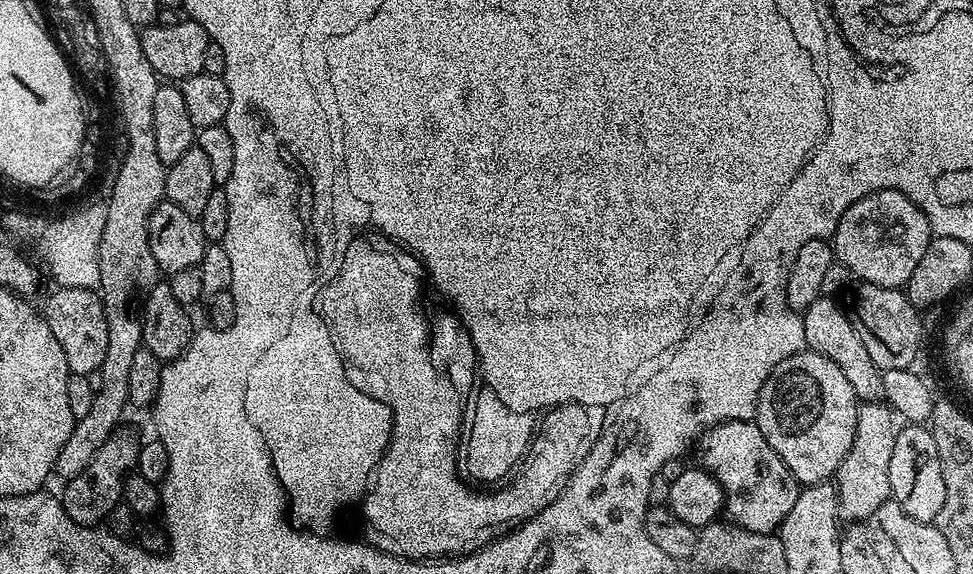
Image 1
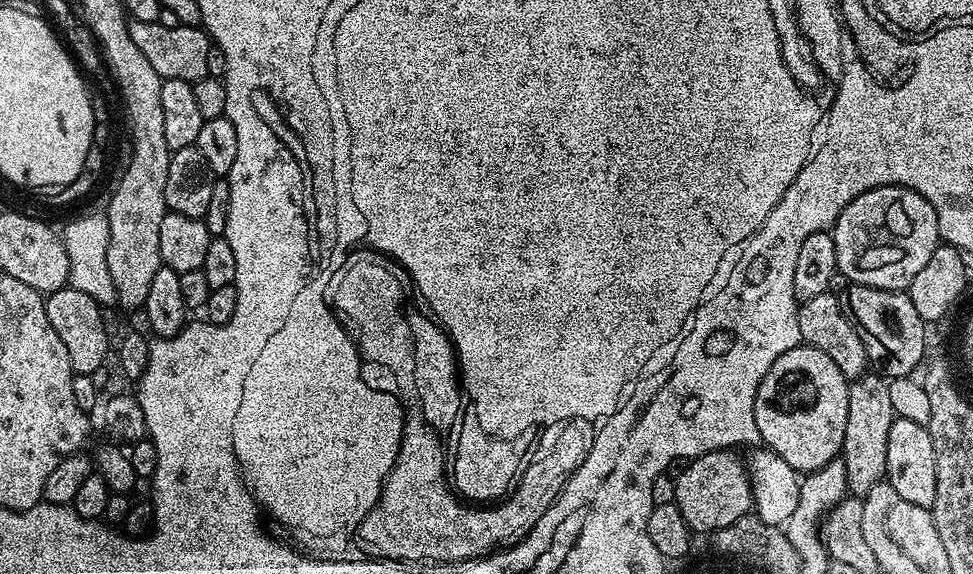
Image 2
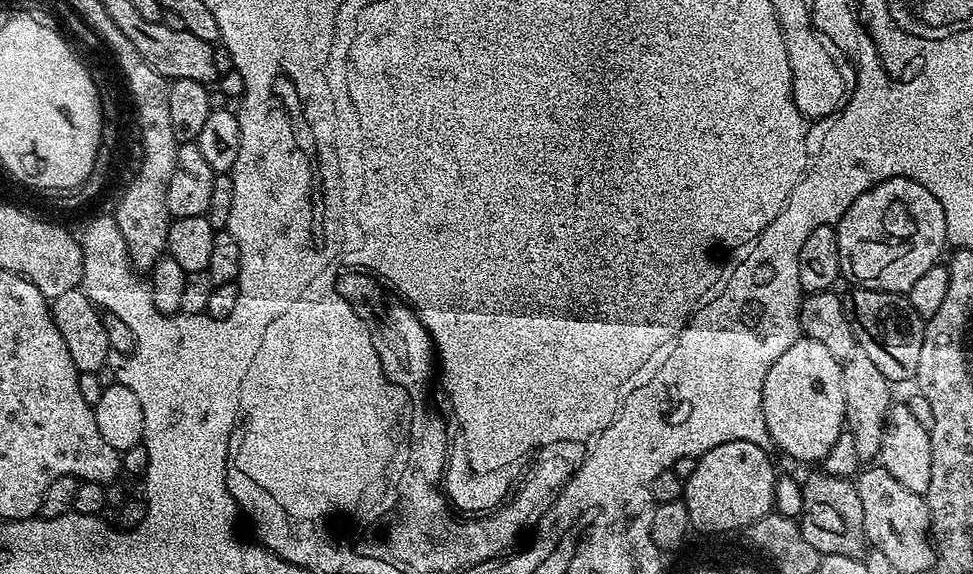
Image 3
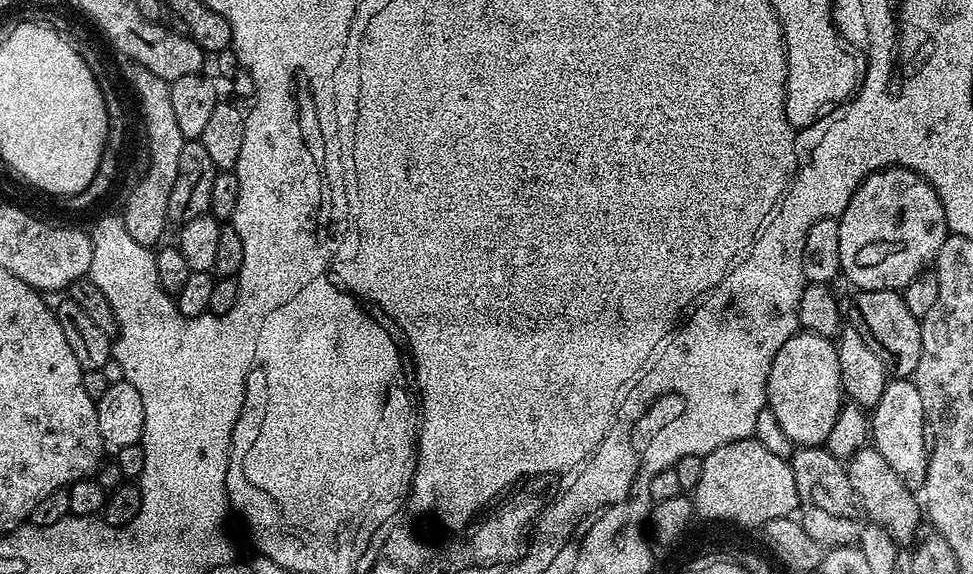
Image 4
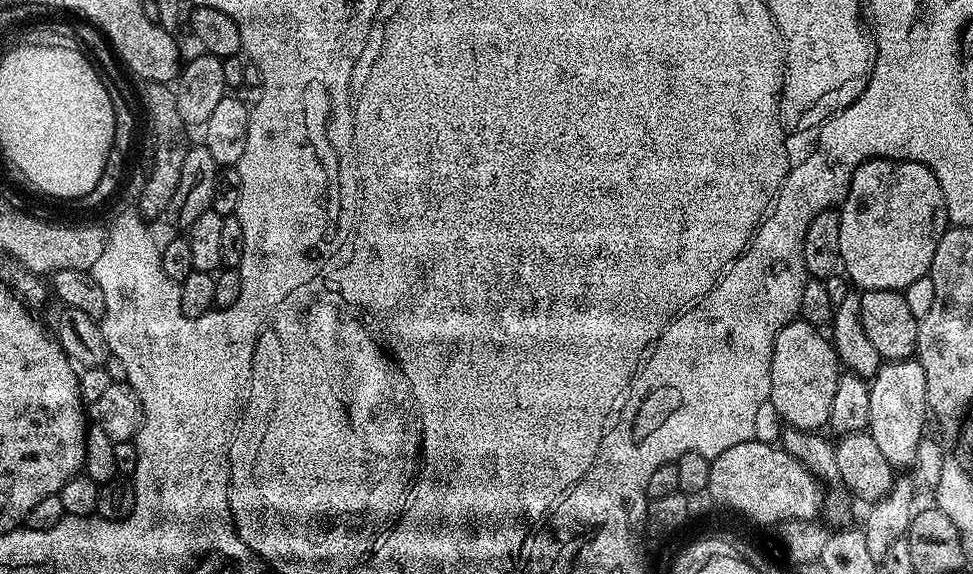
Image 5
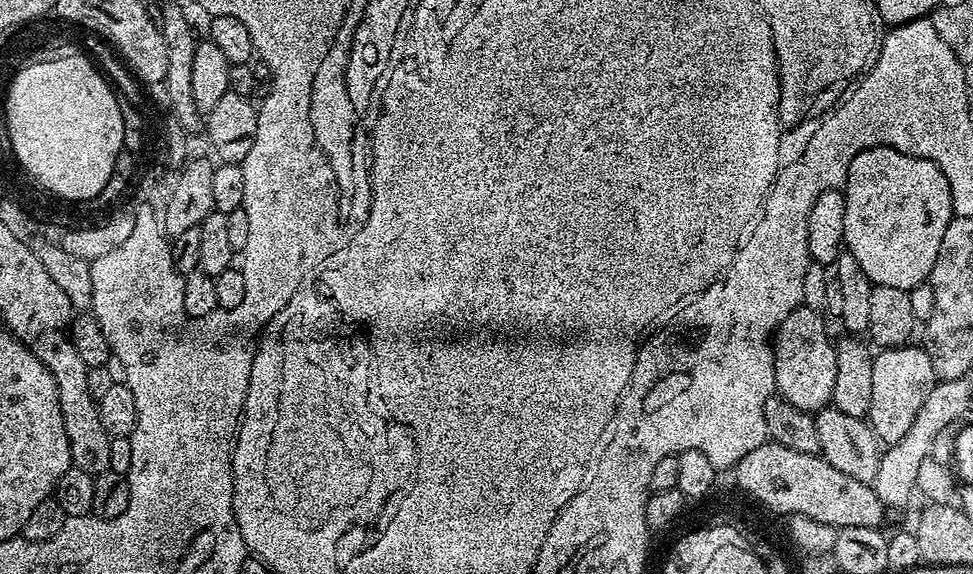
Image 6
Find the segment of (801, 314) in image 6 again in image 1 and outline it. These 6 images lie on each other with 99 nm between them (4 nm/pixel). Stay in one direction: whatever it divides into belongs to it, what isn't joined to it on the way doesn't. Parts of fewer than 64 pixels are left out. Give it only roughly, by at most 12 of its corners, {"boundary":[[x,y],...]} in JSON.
{"boundary":[[805,350],[766,378],[754,423],[801,485],[835,477],[858,401]]}

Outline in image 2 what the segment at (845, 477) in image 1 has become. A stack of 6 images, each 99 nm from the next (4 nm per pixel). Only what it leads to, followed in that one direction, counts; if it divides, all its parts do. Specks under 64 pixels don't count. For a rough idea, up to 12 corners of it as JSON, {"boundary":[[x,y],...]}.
{"boundary":[[889,381],[848,385],[842,459],[862,498],[887,477]]}

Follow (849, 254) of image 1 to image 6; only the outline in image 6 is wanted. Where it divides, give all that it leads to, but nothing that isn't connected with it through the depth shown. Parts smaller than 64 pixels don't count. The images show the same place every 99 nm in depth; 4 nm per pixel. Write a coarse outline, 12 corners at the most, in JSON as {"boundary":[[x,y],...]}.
{"boundary":[[869,146],[844,183],[844,248],[873,285],[934,270],[954,217],[926,158]]}

